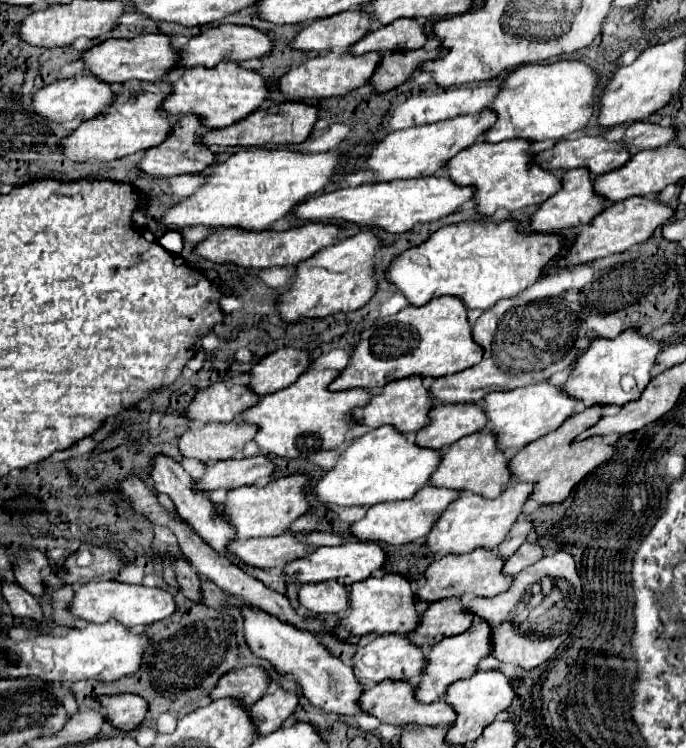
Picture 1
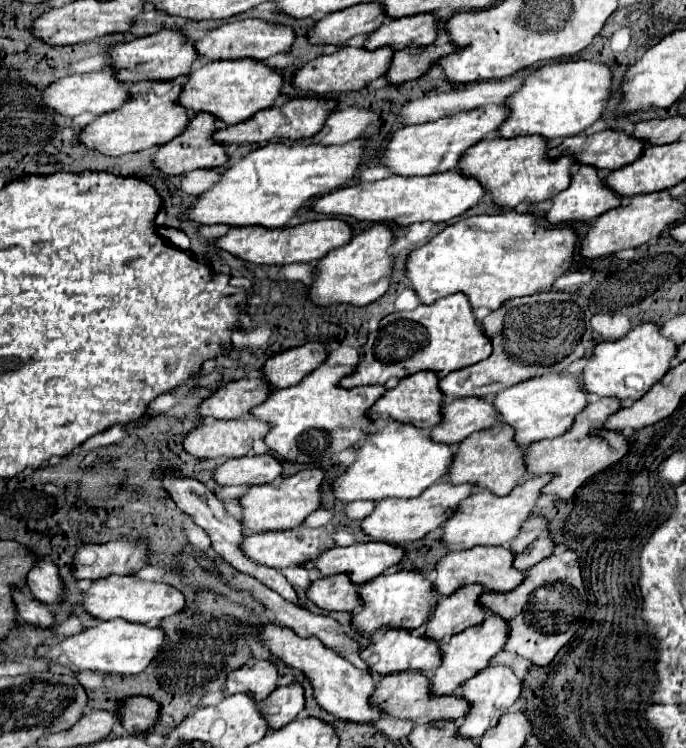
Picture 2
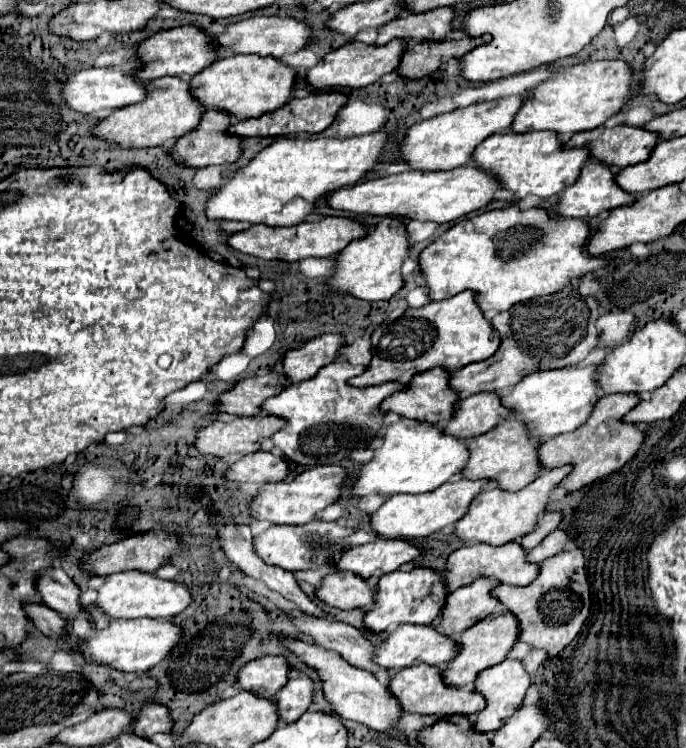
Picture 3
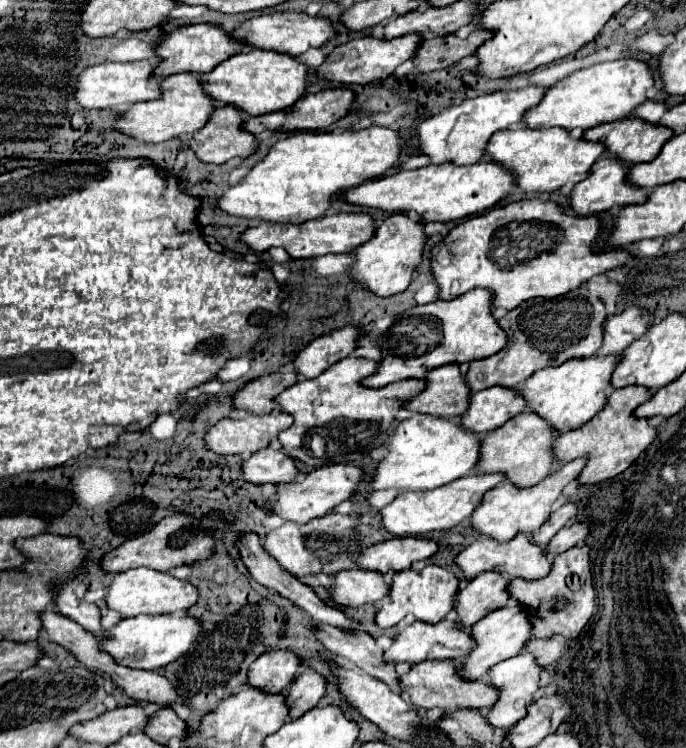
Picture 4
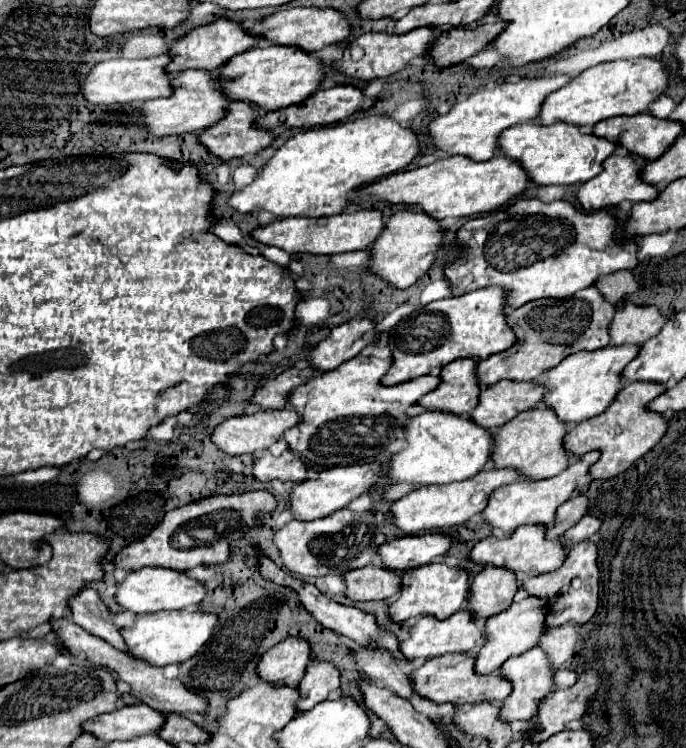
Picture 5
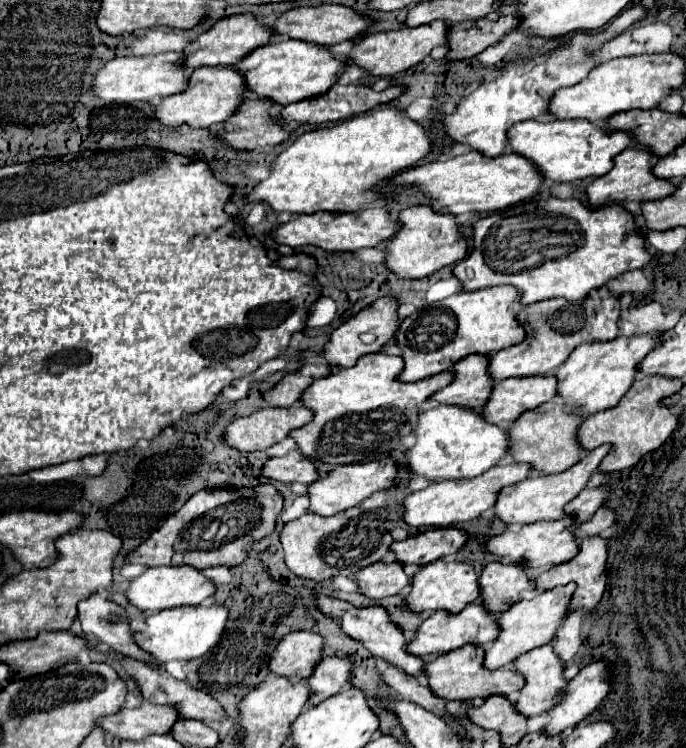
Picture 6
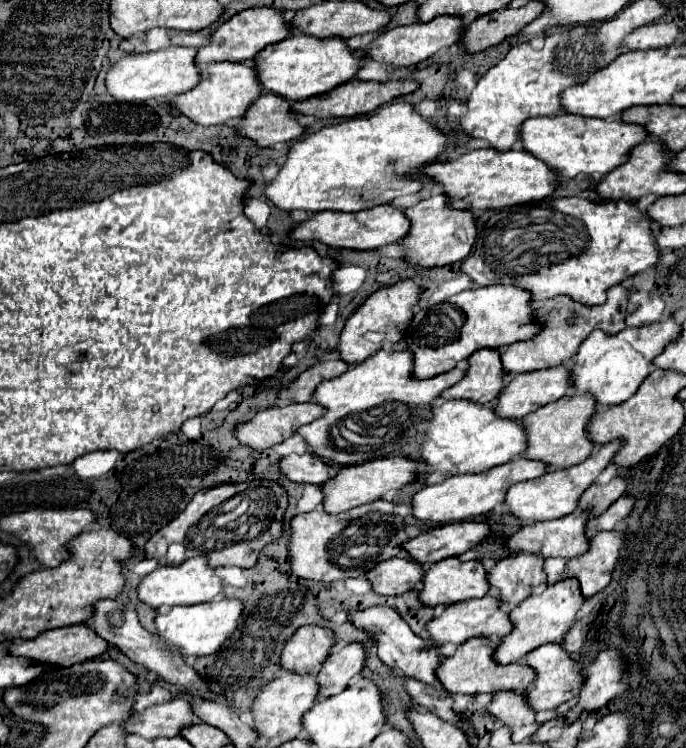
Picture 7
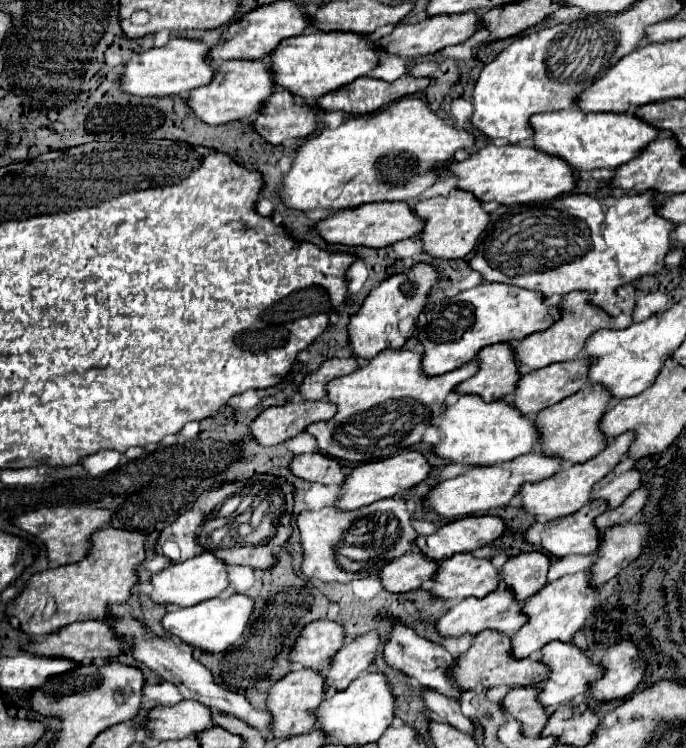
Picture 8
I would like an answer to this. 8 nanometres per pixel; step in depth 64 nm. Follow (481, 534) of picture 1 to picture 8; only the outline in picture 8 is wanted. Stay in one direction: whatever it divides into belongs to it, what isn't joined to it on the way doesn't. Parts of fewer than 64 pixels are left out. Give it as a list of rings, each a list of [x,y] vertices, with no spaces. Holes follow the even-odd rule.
[[[624,432],[616,440],[612,440],[608,444],[608,448],[604,452],[600,452],[600,456],[596,456],[592,460],[586,460],[582,464],[570,464],[564,470],[560,470],[558,474],[554,474],[552,478],[546,478],[542,482],[524,484],[520,488],[520,496],[522,496],[524,510],[530,512],[530,514],[534,514],[536,522],[549,522],[550,520],[556,520],[556,518],[578,512],[584,504],[592,502],[592,494],[590,492],[592,492],[594,484],[598,484],[612,468],[618,466],[618,462],[622,458],[626,458],[632,438],[636,438],[634,432]]]

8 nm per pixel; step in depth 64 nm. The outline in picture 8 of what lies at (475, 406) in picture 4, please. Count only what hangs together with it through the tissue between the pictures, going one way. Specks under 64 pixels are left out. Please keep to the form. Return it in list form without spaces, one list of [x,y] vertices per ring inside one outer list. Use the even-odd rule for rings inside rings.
[[[578,358],[578,360],[564,362],[564,364],[550,364],[548,368],[532,370],[520,378],[518,388],[512,394],[512,402],[516,404],[516,408],[520,408],[522,414],[534,416],[534,414],[542,412],[544,408],[548,408],[548,406],[564,400],[566,396],[578,392],[580,388],[584,388],[588,384],[588,364],[592,364],[592,360]]]

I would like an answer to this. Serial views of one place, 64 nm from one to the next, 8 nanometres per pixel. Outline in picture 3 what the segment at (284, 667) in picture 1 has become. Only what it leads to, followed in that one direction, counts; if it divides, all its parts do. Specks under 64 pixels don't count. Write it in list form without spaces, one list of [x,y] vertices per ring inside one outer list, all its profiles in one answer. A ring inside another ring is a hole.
[[[286,640],[284,644],[294,654],[298,654],[302,662],[306,662],[308,666],[318,670],[318,674],[324,682],[324,696],[326,696],[328,702],[332,702],[334,710],[342,718],[366,724],[366,726],[370,726],[372,730],[378,730],[378,732],[386,732],[386,730],[392,730],[394,724],[404,716],[404,712],[400,712],[400,704],[396,704],[396,700],[392,700],[388,686],[378,682],[372,672],[354,668],[344,658],[336,656],[336,652],[324,650],[316,644],[308,644],[308,642],[302,642],[302,640]]]

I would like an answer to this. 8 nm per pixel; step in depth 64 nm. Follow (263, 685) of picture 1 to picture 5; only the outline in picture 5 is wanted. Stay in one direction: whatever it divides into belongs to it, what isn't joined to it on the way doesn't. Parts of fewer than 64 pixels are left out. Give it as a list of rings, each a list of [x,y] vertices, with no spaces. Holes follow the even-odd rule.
[[[288,636],[262,656],[258,664],[258,674],[268,682],[298,686],[300,680],[304,678],[310,660],[312,660],[310,642],[300,636]]]

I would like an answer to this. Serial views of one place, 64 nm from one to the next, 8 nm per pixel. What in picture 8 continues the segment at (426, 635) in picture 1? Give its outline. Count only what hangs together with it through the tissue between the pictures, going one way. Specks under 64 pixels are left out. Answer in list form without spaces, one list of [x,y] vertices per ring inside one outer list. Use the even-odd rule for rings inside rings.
[[[520,552],[500,568],[502,584],[514,590],[518,602],[524,602],[546,584],[550,562],[550,556],[544,552]]]

